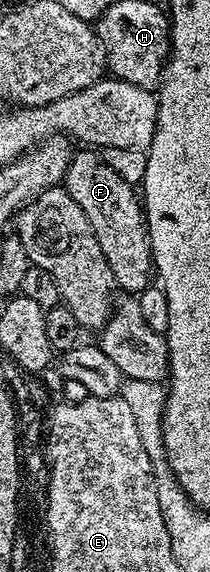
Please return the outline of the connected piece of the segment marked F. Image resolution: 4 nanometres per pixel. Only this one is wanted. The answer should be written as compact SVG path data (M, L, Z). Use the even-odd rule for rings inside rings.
M81 150L74 154L71 165L67 165L64 189L75 205L83 209L87 221L91 221L99 249L103 249L103 257L107 257L107 265L111 265L114 284L136 297L148 289L155 279L153 250L149 244L149 228L142 200L138 192L137 195L133 192L136 191L134 184L123 181L123 177L119 177L119 173L115 173L115 169L111 169L111 165L107 165L96 150Z

